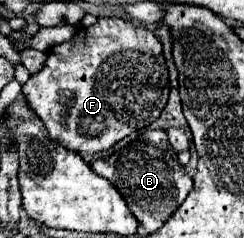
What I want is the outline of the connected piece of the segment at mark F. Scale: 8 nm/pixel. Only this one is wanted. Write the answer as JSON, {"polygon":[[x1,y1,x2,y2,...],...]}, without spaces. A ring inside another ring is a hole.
{"polygon":[[99,18,97,24,79,28,69,42,53,46,47,52,43,70,23,84,23,94,55,142,73,152,99,154,159,118,169,96,169,72,161,42,151,30,131,20]]}

